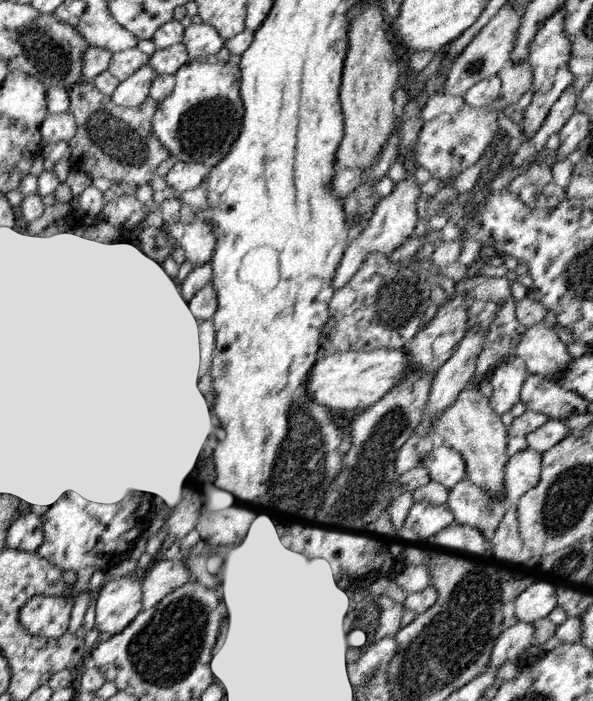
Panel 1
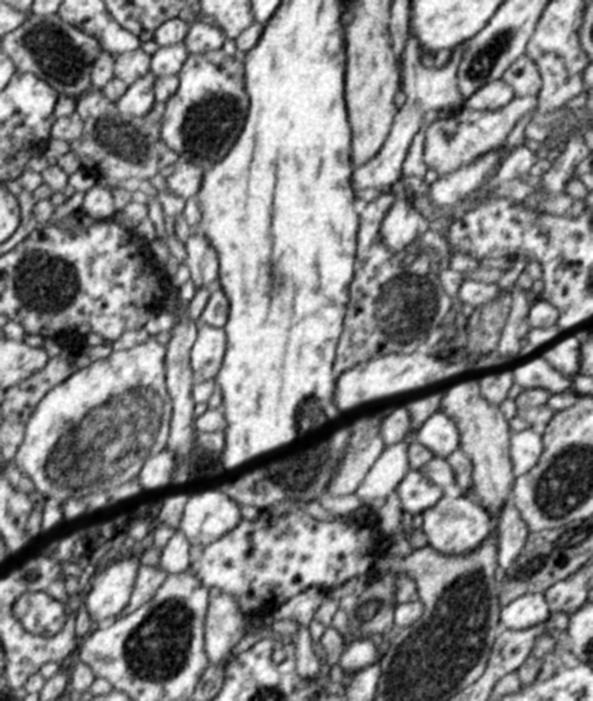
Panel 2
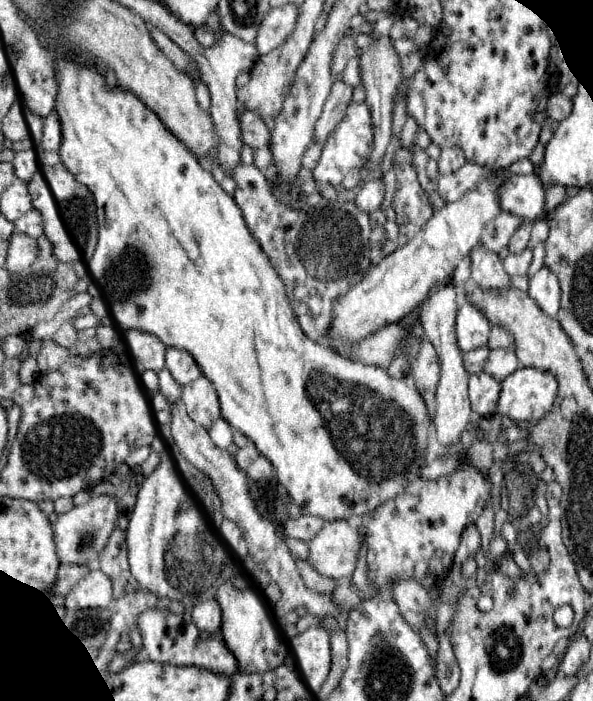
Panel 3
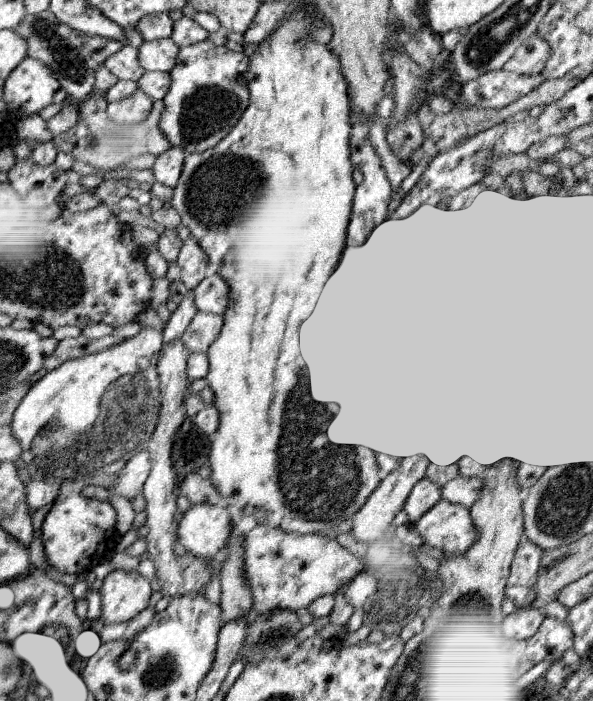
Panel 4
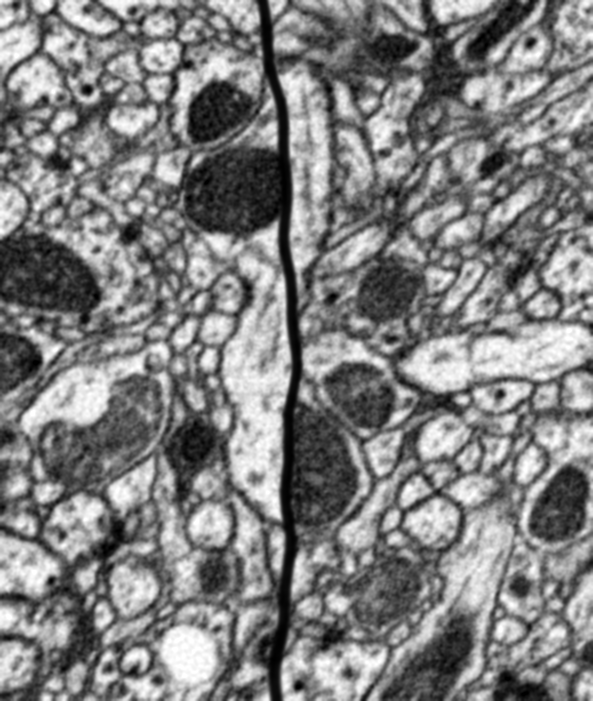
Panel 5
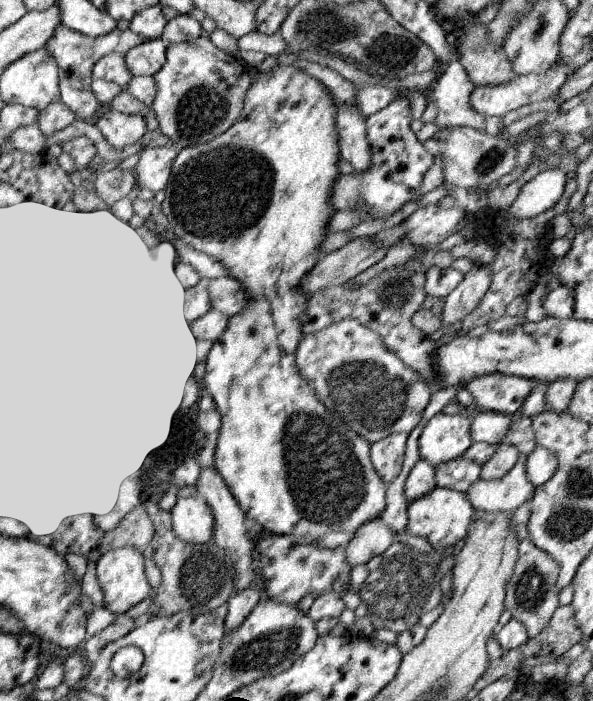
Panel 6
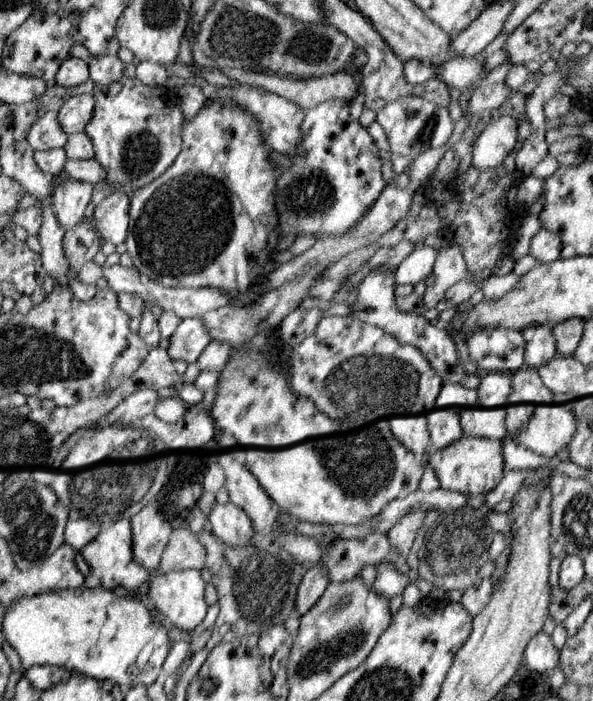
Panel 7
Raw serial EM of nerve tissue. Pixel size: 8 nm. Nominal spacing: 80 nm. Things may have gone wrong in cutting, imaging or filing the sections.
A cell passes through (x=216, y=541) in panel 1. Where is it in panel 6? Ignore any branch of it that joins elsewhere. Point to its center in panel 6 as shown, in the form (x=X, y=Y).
(x=192, y=522)

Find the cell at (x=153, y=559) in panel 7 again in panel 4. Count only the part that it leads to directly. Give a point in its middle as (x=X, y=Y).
(x=132, y=476)

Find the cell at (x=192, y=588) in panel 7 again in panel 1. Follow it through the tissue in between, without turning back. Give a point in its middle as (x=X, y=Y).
(x=120, y=600)

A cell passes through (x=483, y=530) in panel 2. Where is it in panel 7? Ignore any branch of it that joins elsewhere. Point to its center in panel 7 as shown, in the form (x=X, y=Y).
(x=472, y=467)

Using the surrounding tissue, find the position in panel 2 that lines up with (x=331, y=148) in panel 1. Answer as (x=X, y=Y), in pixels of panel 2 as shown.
(x=337, y=150)

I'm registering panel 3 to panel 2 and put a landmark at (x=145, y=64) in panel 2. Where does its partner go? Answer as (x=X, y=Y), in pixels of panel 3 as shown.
(x=1, y=217)

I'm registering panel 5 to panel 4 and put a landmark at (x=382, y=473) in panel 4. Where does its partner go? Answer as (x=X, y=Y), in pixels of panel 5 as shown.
(x=373, y=473)

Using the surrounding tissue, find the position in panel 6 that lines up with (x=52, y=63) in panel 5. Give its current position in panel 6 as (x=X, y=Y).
(x=47, y=63)

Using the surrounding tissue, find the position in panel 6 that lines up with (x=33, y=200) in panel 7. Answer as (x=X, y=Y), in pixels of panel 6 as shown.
(x=80, y=130)

